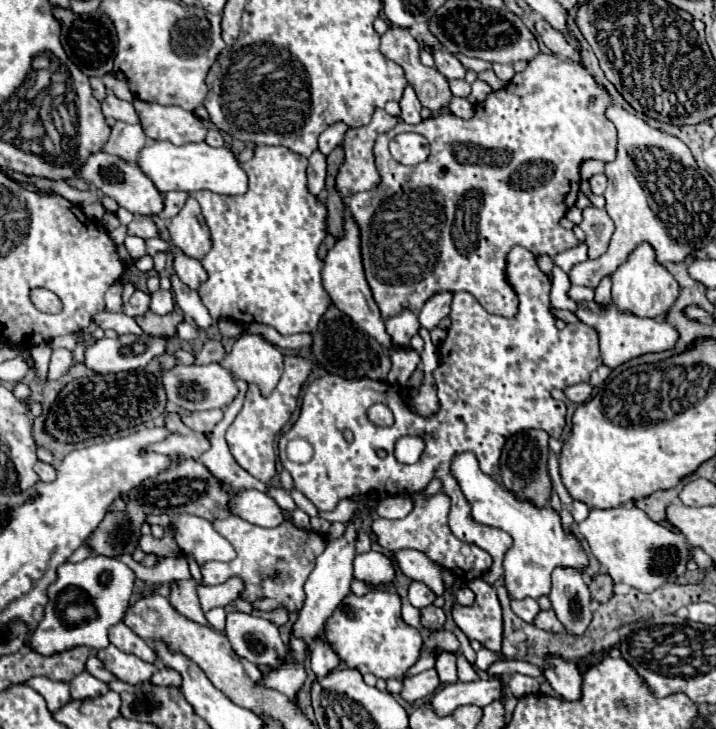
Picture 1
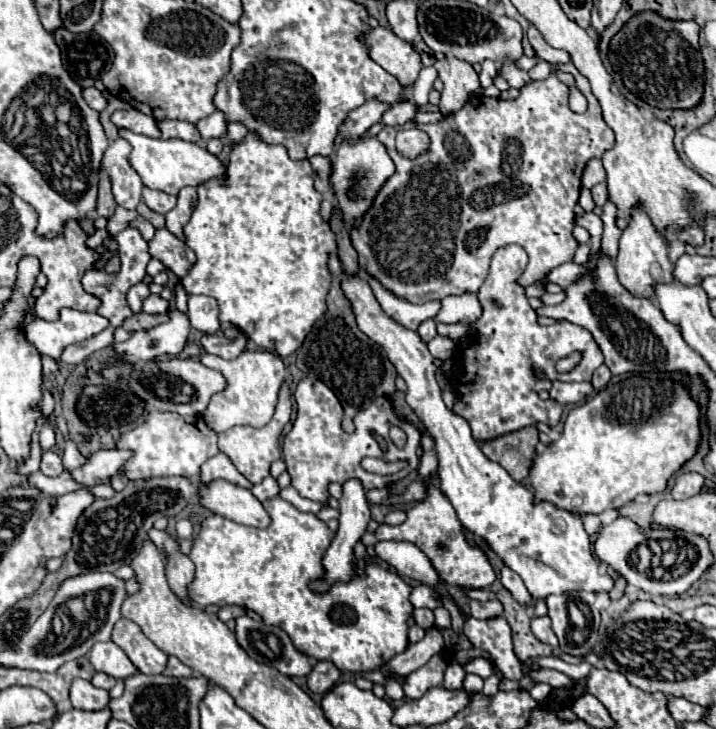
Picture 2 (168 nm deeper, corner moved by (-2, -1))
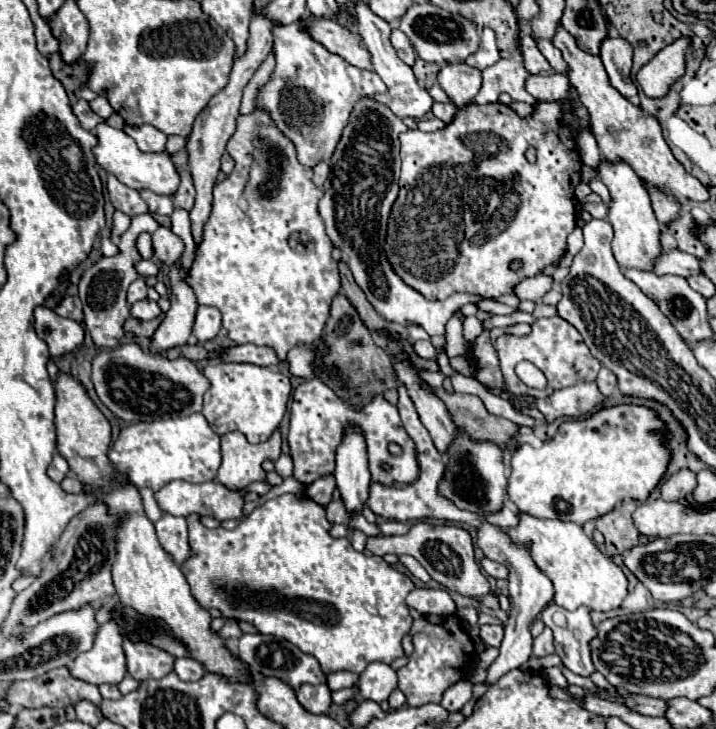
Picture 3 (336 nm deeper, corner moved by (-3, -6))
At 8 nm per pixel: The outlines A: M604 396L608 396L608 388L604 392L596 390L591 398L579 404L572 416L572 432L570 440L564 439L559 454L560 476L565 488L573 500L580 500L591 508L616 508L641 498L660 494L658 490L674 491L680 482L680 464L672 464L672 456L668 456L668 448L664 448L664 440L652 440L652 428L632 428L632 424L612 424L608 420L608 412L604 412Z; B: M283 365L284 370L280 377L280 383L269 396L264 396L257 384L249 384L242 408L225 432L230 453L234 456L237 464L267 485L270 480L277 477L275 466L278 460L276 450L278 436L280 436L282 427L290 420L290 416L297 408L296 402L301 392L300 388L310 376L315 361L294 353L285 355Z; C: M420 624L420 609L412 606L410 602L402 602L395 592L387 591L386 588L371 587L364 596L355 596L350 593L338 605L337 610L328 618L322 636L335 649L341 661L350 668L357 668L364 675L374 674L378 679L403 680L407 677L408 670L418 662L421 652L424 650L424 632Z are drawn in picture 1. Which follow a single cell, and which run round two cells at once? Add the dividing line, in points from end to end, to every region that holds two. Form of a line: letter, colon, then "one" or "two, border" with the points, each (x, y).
A: one
B: one
C: two, border (401, 601), (399, 615), (409, 625), (421, 630)

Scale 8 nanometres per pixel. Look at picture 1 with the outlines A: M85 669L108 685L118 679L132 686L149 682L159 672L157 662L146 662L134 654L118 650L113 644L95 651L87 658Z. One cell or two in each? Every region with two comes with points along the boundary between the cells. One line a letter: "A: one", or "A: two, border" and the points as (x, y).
A: two, border (94, 652), (103, 665), (115, 678)

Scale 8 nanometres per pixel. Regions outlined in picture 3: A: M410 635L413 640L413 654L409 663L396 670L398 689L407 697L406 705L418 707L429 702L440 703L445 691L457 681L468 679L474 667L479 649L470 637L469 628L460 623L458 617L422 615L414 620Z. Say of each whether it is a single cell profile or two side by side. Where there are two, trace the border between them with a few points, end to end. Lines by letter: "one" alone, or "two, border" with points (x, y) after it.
A: one

